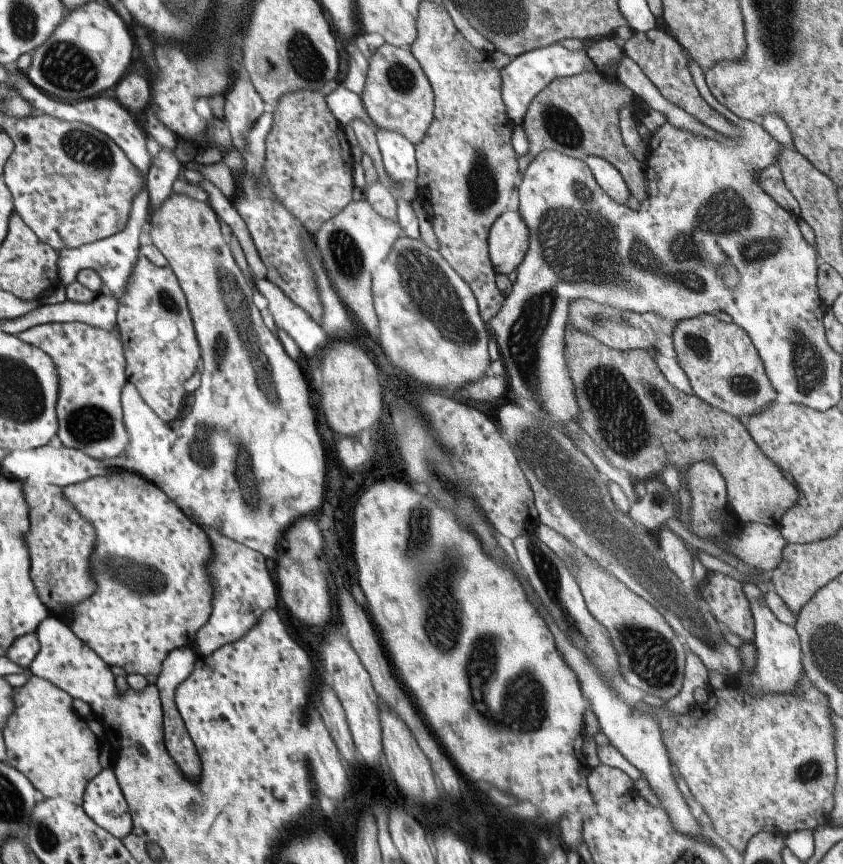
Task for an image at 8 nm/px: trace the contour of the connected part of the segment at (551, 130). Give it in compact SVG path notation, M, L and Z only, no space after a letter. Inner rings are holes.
M583 71L575 76L553 79L526 106L520 126L528 142L525 155L516 157L518 171L523 172L539 151L554 150L568 157L584 160L591 154L604 158L623 177L630 195L639 202L649 193L643 163L635 160L623 144L619 125L619 107L633 103L633 94L626 87L605 80L603 74Z

